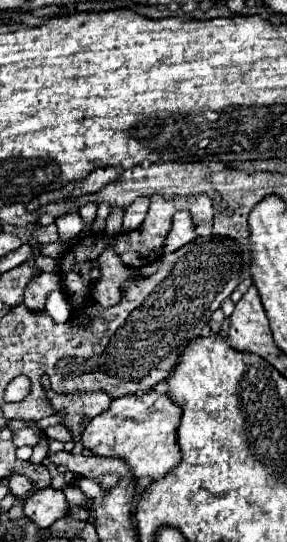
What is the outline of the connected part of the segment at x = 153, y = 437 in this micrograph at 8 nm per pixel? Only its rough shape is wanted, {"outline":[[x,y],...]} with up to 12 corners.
{"outline":[[167,393],[115,399],[81,441],[139,481],[181,461],[181,407]]}

